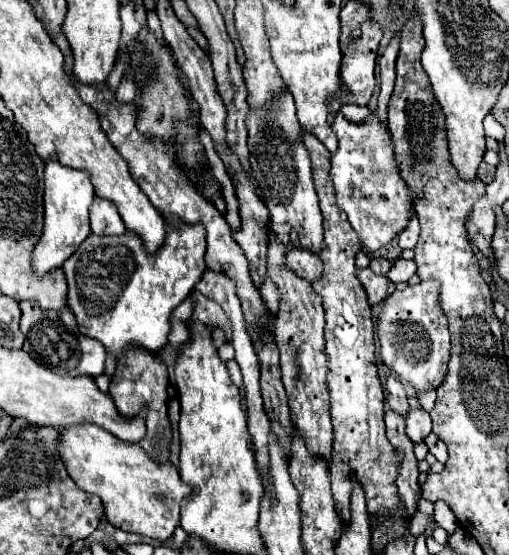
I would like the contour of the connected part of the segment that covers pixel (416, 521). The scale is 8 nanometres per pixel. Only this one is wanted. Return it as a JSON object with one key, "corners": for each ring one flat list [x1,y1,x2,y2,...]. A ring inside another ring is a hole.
{"corners":[[417,513,417,515,411,519,409,533,411,533,413,537,419,537,419,535,425,531,427,523,429,523,429,517,427,517,427,515,423,515,423,513]]}

